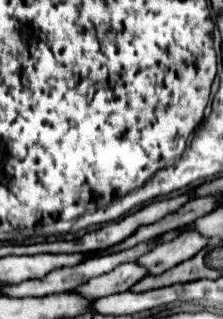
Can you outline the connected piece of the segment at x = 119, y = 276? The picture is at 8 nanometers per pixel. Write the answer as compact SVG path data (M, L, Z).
M127 263L117 267L115 271L101 275L97 279L87 281L85 285L77 287L77 293L87 295L89 299L99 299L99 297L107 297L107 295L115 295L115 293L123 293L127 289L131 289L139 279L147 277L149 271L143 269L143 265L139 263Z

